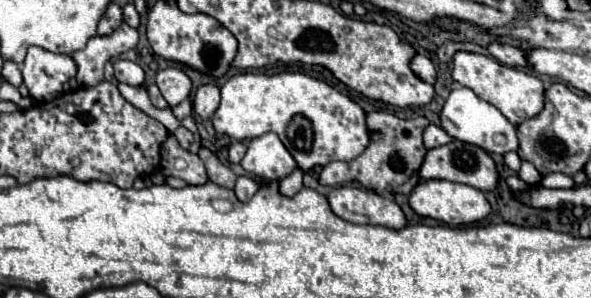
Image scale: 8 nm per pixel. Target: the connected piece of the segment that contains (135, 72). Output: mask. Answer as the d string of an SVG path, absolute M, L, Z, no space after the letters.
M117 60L113 66L115 66L115 78L119 82L125 82L129 86L143 86L145 72L141 66L137 66L135 62L129 62L129 60Z

